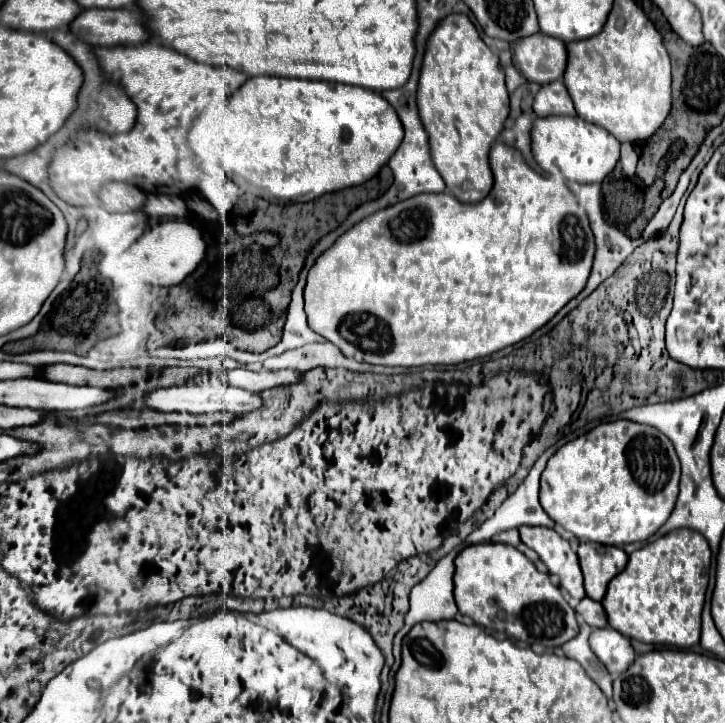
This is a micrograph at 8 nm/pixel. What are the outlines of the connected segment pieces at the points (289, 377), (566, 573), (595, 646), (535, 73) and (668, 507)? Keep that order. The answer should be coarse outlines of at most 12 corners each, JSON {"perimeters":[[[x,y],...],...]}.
{"perimeters":[[[296,370],[226,372],[226,384],[250,392],[292,384]],[[522,526],[520,538],[572,598],[586,596],[578,556],[552,528]],[[592,630],[590,648],[612,676],[634,662],[630,640]],[[542,32],[514,42],[514,66],[540,86],[562,78],[566,44]],[[660,430],[564,444],[540,504],[578,540],[648,540],[678,496]]]}

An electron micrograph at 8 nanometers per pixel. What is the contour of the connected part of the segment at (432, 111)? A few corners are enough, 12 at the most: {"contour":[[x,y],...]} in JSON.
{"contour":[[464,14],[438,22],[416,90],[460,202],[492,188],[504,70]]}

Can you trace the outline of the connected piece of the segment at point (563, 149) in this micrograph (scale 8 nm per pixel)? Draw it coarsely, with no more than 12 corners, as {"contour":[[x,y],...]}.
{"contour":[[536,116],[530,148],[550,176],[600,184],[620,142],[578,116]]}

